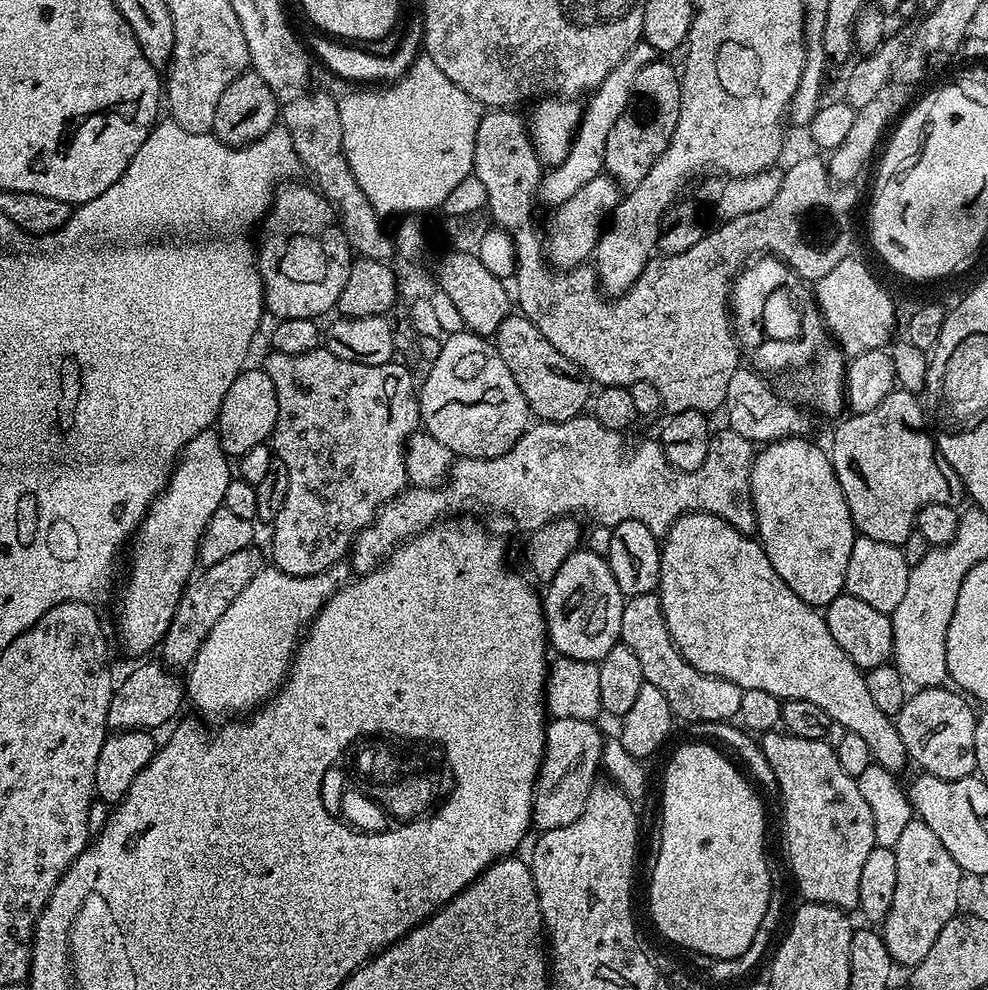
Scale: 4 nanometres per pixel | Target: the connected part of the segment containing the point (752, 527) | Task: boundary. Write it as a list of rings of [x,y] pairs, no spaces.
[[[581,414],[575,416],[573,420],[558,422],[557,424],[551,422],[533,423],[528,431],[521,434],[518,438],[518,442],[506,454],[495,456],[494,458],[486,458],[485,456],[462,456],[453,459],[450,479],[447,481],[446,486],[437,486],[434,488],[409,486],[396,495],[394,499],[384,503],[384,505],[380,507],[379,512],[376,513],[376,517],[373,518],[358,535],[356,535],[356,540],[353,542],[350,549],[352,571],[357,577],[361,577],[366,573],[374,571],[376,568],[380,567],[380,565],[389,558],[391,553],[395,551],[396,548],[399,548],[405,540],[411,540],[413,536],[417,536],[420,532],[425,532],[426,529],[432,527],[432,525],[439,524],[441,520],[449,515],[448,510],[450,508],[458,507],[459,504],[477,504],[478,507],[485,508],[485,510],[492,516],[501,516],[504,520],[513,520],[513,522],[524,531],[524,534],[535,532],[536,529],[546,526],[546,522],[550,522],[551,520],[568,518],[573,514],[580,514],[576,512],[585,512],[594,523],[605,524],[605,529],[608,530],[612,529],[618,522],[630,522],[631,520],[634,522],[642,522],[646,526],[646,530],[650,530],[650,534],[654,534],[657,538],[663,538],[670,530],[670,526],[674,526],[676,519],[679,518],[679,516],[686,515],[688,512],[709,512],[718,518],[722,518],[726,523],[730,526],[734,526],[742,533],[752,534],[756,532],[756,511],[752,505],[752,491],[750,490],[750,474],[752,473],[752,457],[754,455],[754,444],[751,441],[744,438],[741,433],[736,433],[731,430],[720,432],[717,436],[715,433],[715,435],[709,439],[708,453],[702,462],[702,466],[698,466],[698,470],[683,472],[682,470],[675,468],[675,466],[664,457],[663,447],[661,447],[655,439],[652,440],[635,440],[635,438],[632,437],[632,434],[610,430],[606,426],[602,426],[602,422],[598,422],[596,417],[591,414]]]

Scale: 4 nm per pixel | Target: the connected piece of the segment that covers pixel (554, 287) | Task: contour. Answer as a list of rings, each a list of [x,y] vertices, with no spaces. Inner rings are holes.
[[[488,110],[481,115],[472,171],[486,188],[486,212],[492,215],[491,223],[507,231],[513,240],[516,251],[514,300],[520,303],[519,311],[531,324],[538,326],[542,338],[546,338],[562,358],[570,358],[570,362],[578,365],[593,385],[627,386],[639,380],[650,382],[657,388],[664,403],[663,411],[668,414],[686,410],[712,414],[715,408],[723,409],[728,383],[742,364],[742,348],[733,332],[729,296],[733,281],[745,265],[761,254],[771,254],[784,261],[801,281],[815,282],[830,274],[838,262],[850,255],[848,243],[852,240],[852,211],[856,208],[855,187],[833,182],[823,159],[804,156],[783,169],[778,194],[774,194],[770,206],[723,221],[719,225],[721,228],[705,231],[703,238],[694,242],[690,250],[682,250],[682,254],[653,255],[628,291],[609,299],[596,278],[595,267],[550,270],[544,254],[541,225],[536,225],[532,217],[532,211],[538,205],[542,160],[536,153],[525,117],[516,112],[519,111]]]

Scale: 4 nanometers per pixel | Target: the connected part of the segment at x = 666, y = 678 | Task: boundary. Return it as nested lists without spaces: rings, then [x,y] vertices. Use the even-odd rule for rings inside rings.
[[[656,592],[625,599],[619,643],[634,650],[638,663],[642,666],[645,684],[658,686],[658,690],[666,694],[666,702],[670,702],[670,710],[677,721],[688,720],[689,725],[694,725],[732,722],[739,717],[744,689],[729,680],[702,674],[694,670],[694,666],[690,666],[686,658],[682,658],[670,638],[670,630],[666,626],[666,618],[662,614],[660,598]]]

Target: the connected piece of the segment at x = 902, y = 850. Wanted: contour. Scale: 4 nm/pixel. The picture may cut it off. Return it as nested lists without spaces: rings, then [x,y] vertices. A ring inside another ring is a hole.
[[[913,818],[910,826],[898,837],[894,849],[898,862],[898,886],[894,886],[894,902],[890,902],[890,914],[882,922],[882,935],[886,950],[890,950],[897,965],[915,966],[930,954],[930,946],[942,934],[942,926],[950,922],[960,908],[960,879],[958,862],[950,858],[950,850],[926,822]]]

